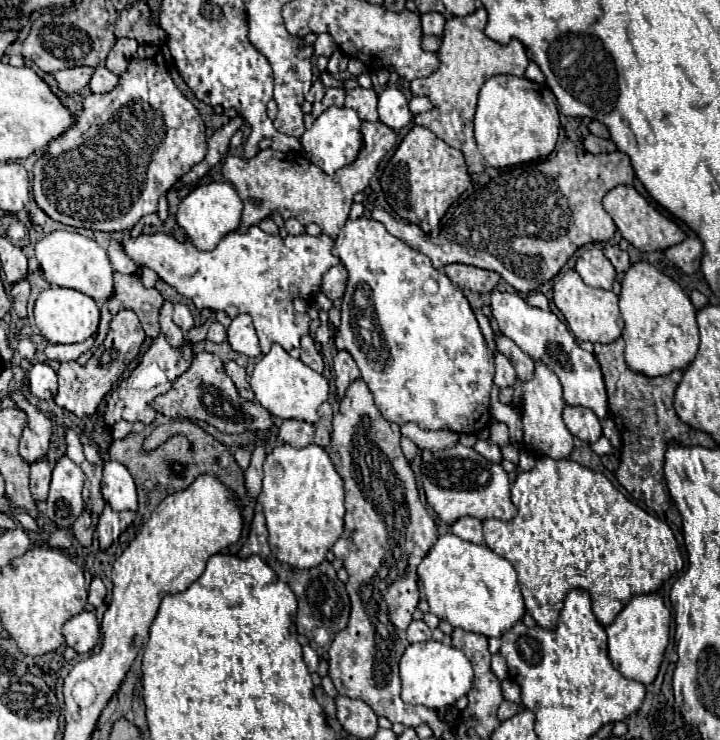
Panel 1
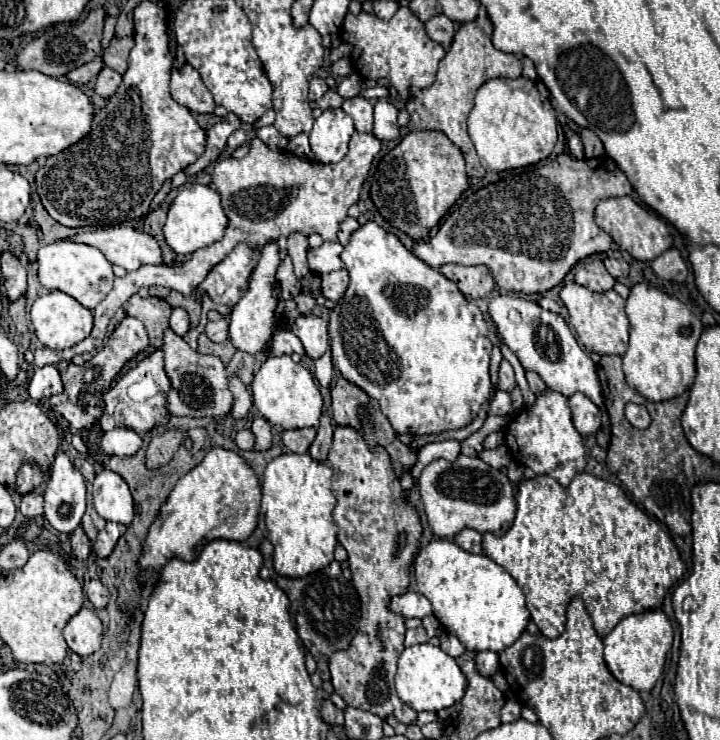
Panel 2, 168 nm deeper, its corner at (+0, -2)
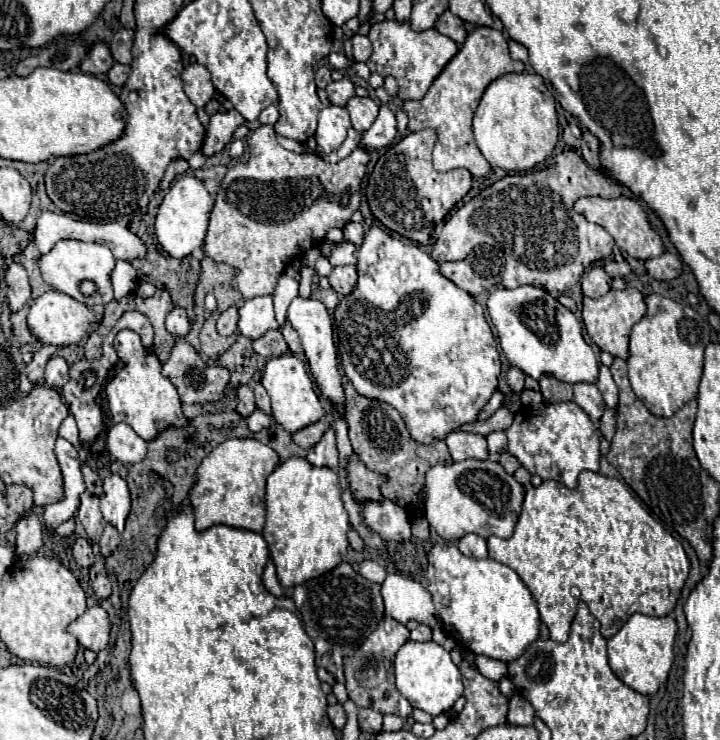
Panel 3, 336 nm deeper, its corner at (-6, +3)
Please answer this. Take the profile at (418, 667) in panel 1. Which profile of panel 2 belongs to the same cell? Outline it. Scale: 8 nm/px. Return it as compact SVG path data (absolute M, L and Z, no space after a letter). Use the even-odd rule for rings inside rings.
M418 644L408 646L398 658L398 672L396 672L396 692L404 704L408 704L412 710L422 712L438 712L442 708L452 706L464 696L466 690L466 676L458 668L456 660L450 658L446 652L442 652L438 646L432 644Z

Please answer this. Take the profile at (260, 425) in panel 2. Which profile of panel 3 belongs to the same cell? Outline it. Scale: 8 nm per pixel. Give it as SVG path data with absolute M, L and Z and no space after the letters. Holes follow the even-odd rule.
M256 383L256 385L254 385L254 395L256 395L256 407L258 407L260 411L264 411L266 415L272 415L268 393L266 393L266 389L264 389L260 383Z

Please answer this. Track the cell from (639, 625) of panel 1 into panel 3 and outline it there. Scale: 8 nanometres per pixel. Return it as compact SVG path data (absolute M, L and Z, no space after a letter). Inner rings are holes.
M634 613L622 629L608 639L608 659L612 671L634 691L644 695L654 695L668 679L668 671L674 661L674 639L678 625L674 617L650 617L642 613Z

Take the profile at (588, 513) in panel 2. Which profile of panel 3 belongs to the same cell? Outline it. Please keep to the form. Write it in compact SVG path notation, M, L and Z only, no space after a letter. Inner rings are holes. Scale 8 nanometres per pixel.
M582 471L576 489L568 489L560 481L542 481L538 487L528 487L514 535L510 539L488 537L488 551L492 559L512 567L532 591L540 619L550 629L550 639L560 643L568 639L578 601L588 605L602 625L602 635L608 639L618 633L626 619L636 611L656 617L668 615L674 609L690 571L690 559L680 541L654 521L647 507L644 508L642 501L624 482L594 471Z

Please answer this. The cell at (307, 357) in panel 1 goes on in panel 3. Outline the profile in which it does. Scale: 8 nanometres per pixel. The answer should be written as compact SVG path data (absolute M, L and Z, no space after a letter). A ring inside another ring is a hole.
M268 331L268 333L264 333L260 339L256 339L252 343L252 347L254 347L254 351L258 355L262 355L266 359L280 357L280 355L288 353L288 345L286 345L286 341L284 341L284 337L282 337L280 331Z

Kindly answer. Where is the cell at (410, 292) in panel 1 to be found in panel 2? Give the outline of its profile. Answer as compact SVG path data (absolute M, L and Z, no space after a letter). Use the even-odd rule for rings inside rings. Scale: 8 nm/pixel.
M366 222L364 226L360 226L352 234L352 238L350 238L350 242L344 248L340 258L344 260L346 270L350 272L350 286L348 286L346 294L342 296L342 300L336 302L336 306L332 308L330 322L328 322L330 346L332 346L332 362L334 362L336 372L340 372L348 382L358 386L360 390L364 390L370 398L380 402L382 414L390 420L390 424L396 430L396 434L424 436L424 434L440 434L440 432L446 432L446 430L458 430L458 428L468 426L478 416L482 404L490 398L490 390L492 390L490 374L488 374L492 342L488 340L488 328L486 328L486 322L484 322L484 316L482 316L480 308L476 304L472 304L470 300L466 300L464 294L458 290L458 286L454 282L450 282L438 270L430 268L426 262L416 258L394 234L386 232L376 222Z

